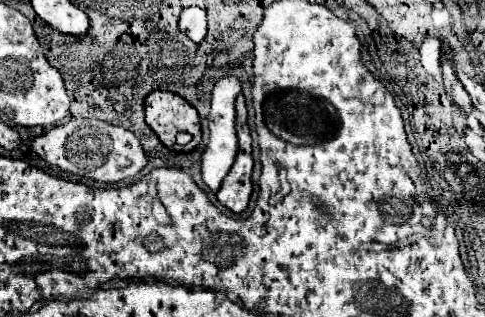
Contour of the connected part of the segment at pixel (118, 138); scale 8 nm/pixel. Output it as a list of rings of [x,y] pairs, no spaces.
[[[72,118],[66,124],[54,126],[48,134],[34,138],[34,152],[68,174],[88,174],[88,178],[106,184],[116,184],[124,178],[136,176],[148,162],[140,140],[130,130],[88,118]]]

